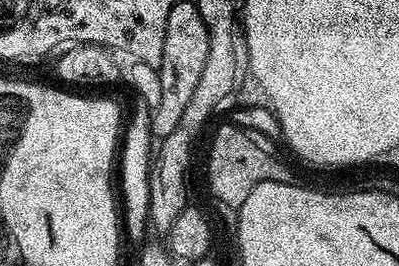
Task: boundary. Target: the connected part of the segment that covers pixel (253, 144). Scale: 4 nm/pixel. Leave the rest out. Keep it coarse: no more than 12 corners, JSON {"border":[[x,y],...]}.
{"border":[[222,123],[206,179],[231,209],[290,171],[252,136]]}

